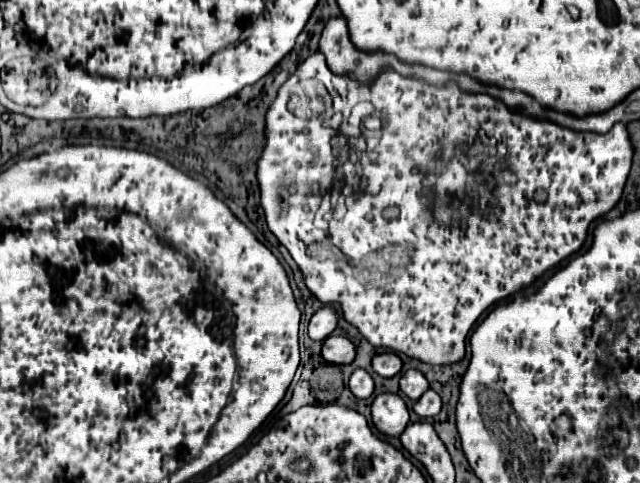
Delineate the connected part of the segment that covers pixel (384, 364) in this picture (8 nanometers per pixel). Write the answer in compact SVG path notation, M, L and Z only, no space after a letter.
M379 353L379 355L373 357L371 367L373 367L373 371L377 375L389 379L389 377L395 377L401 371L403 363L401 363L401 359L395 353Z

